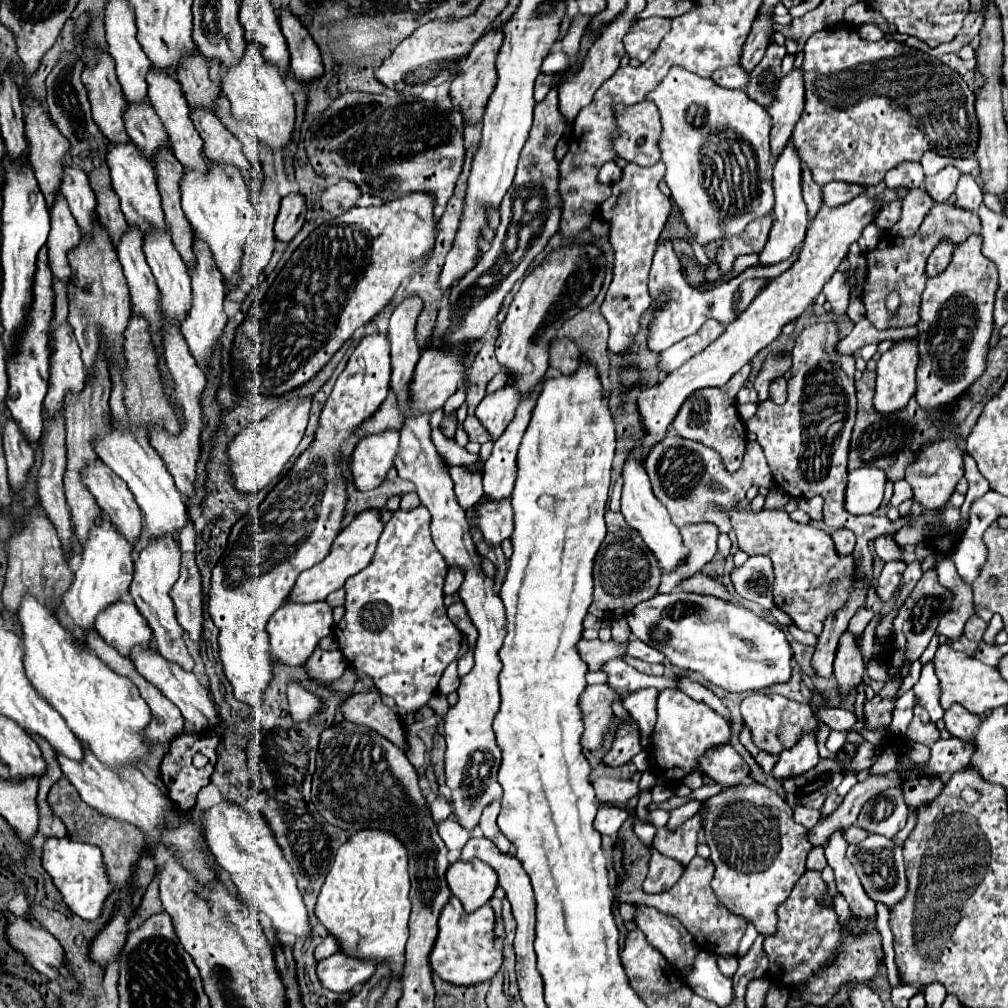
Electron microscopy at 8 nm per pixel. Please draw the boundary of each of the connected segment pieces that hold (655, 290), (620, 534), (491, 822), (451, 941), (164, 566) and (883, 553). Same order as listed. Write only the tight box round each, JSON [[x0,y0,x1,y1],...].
[[647,239,801,353],[589,509,659,619],[479,801,511,853],[429,897,501,985],[129,533,195,671],[875,533,901,561]]

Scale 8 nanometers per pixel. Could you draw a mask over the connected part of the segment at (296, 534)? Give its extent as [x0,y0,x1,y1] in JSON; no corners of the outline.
[209,333,391,707]

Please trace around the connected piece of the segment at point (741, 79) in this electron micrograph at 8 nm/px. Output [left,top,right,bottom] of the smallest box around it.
[711,65,749,89]

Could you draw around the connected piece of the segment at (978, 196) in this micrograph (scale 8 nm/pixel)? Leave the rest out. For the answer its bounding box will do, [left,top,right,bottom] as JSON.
[955,173,983,211]

